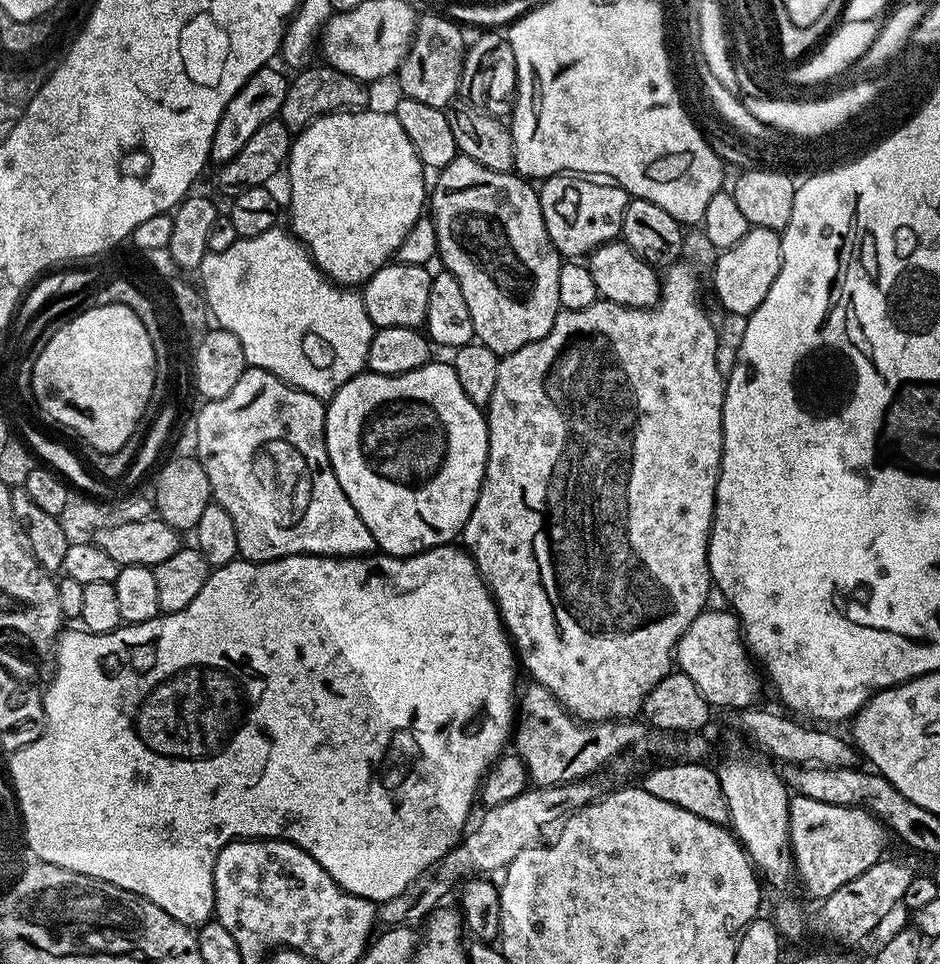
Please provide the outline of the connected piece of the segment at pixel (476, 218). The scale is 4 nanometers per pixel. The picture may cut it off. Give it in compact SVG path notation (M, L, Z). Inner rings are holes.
M457 155L444 168L439 169L436 185L430 188L430 215L434 222L434 230L438 230L438 260L443 271L454 274L458 278L458 286L462 286L462 295L466 298L466 307L470 310L470 322L474 322L474 337L479 343L494 350L497 356L509 356L514 350L522 350L530 342L538 342L538 338L546 338L550 334L550 326L554 326L554 318L562 311L558 298L558 270L562 263L560 252L550 242L550 234L546 234L546 222L542 218L539 191L525 177L515 171L499 172L490 170L468 156Z

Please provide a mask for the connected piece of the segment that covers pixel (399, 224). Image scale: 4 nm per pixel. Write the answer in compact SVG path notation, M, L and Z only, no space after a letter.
M349 110L319 116L295 133L288 152L286 176L292 193L286 196L290 231L309 252L320 271L341 286L363 286L379 268L395 257L402 238L426 208L424 163L418 158L402 122L391 111Z

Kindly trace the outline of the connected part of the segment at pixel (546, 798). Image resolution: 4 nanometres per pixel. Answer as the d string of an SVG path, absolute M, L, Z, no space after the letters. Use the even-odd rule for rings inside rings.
M589 778L549 788L532 786L518 794L516 798L485 807L484 817L477 822L476 829L474 824L456 847L450 849L439 862L430 865L422 874L418 874L418 878L414 878L414 882L410 882L406 890L402 890L402 894L394 894L394 898L379 905L379 923L384 926L416 926L416 923L419 925L447 901L444 899L452 887L455 889L463 881L483 874L492 874L488 872L499 873L507 868L510 862L514 862L514 858L518 858L518 854L522 854L522 850L533 847L539 841L536 839L551 824L559 825L573 812L597 799L602 792L598 781L599 779Z

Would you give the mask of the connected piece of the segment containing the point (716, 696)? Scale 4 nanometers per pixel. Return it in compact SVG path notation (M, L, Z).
M711 608L700 612L698 618L686 626L682 638L676 643L675 667L684 672L694 686L698 686L702 698L706 698L713 709L751 708L760 696L762 676L749 653L748 645L744 643L740 617L731 610L723 612L720 608Z

